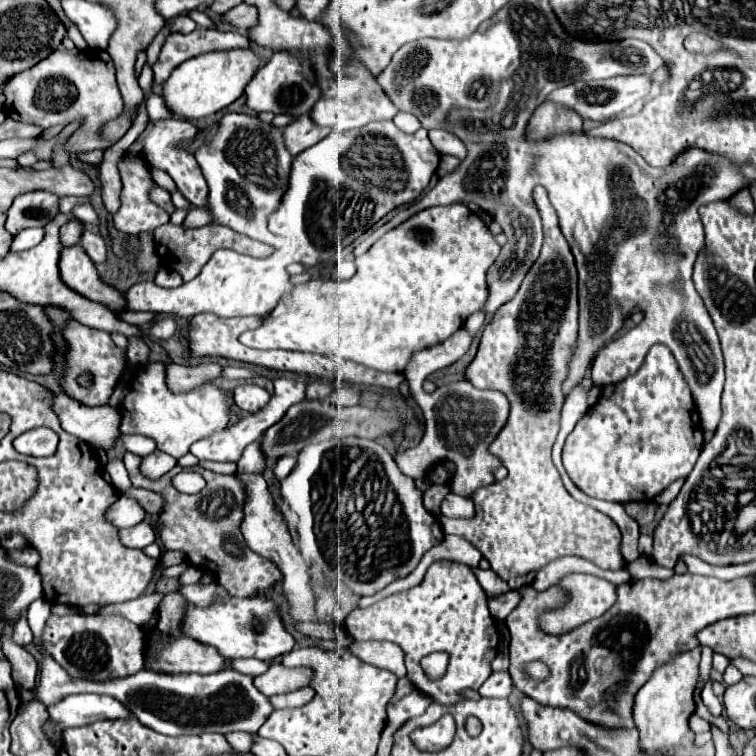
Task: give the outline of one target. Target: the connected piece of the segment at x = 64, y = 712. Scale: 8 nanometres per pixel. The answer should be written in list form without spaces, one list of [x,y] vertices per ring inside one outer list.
[[[81,693],[81,695],[69,695],[63,697],[57,705],[47,707],[49,715],[51,715],[51,723],[53,723],[53,737],[57,738],[57,745],[62,745],[63,733],[69,727],[83,727],[101,719],[125,719],[125,717],[135,717],[121,701],[117,701],[115,697],[107,697],[107,695],[91,695],[91,693]]]

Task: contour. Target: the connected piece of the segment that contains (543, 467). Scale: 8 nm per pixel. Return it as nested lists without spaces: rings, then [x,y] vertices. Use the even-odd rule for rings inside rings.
[[[541,185],[535,187],[533,199],[543,224],[544,241],[541,255],[527,271],[517,295],[511,301],[503,303],[497,309],[491,323],[485,325],[479,351],[467,369],[467,379],[477,389],[503,391],[509,399],[508,421],[495,437],[495,441],[489,445],[489,453],[501,459],[509,475],[497,485],[493,483],[489,487],[481,487],[471,495],[471,501],[475,503],[473,519],[450,519],[443,515],[438,517],[445,533],[457,533],[469,541],[477,541],[479,551],[491,563],[491,569],[499,577],[503,577],[509,583],[509,587],[531,585],[535,573],[541,567],[563,555],[577,555],[589,559],[601,569],[619,569],[617,525],[597,509],[577,503],[565,491],[559,471],[551,461],[551,447],[559,433],[559,419],[565,403],[563,381],[569,375],[569,363],[573,361],[573,353],[577,349],[577,269],[571,249],[560,230],[557,213],[549,201],[547,191]]]

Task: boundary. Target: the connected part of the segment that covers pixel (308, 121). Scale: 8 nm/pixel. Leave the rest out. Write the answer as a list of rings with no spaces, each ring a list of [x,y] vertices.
[[[301,115],[291,125],[283,127],[285,147],[293,157],[299,155],[301,151],[313,147],[315,143],[325,139],[329,133],[331,133],[329,127],[319,127],[309,115]]]

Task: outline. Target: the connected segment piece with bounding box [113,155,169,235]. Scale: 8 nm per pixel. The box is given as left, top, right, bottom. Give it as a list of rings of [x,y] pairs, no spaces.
[[[125,155],[119,161],[119,171],[121,171],[121,179],[123,179],[123,191],[119,197],[121,207],[113,215],[115,227],[127,235],[139,235],[143,231],[153,231],[157,225],[163,225],[165,221],[169,221],[169,215],[161,207],[151,203],[151,199],[149,199],[149,189],[153,187],[153,179],[151,179],[147,163],[137,155]]]

